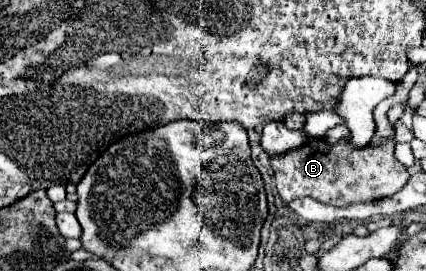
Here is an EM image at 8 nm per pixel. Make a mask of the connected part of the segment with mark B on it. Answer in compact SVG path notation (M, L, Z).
M309 138L301 148L269 156L269 164L275 172L277 192L283 200L309 196L321 204L349 206L389 198L407 184L409 172L393 158L393 148L395 138L387 138L379 146L367 144L361 148L355 146L351 138L345 138L337 144L329 144L325 138Z

